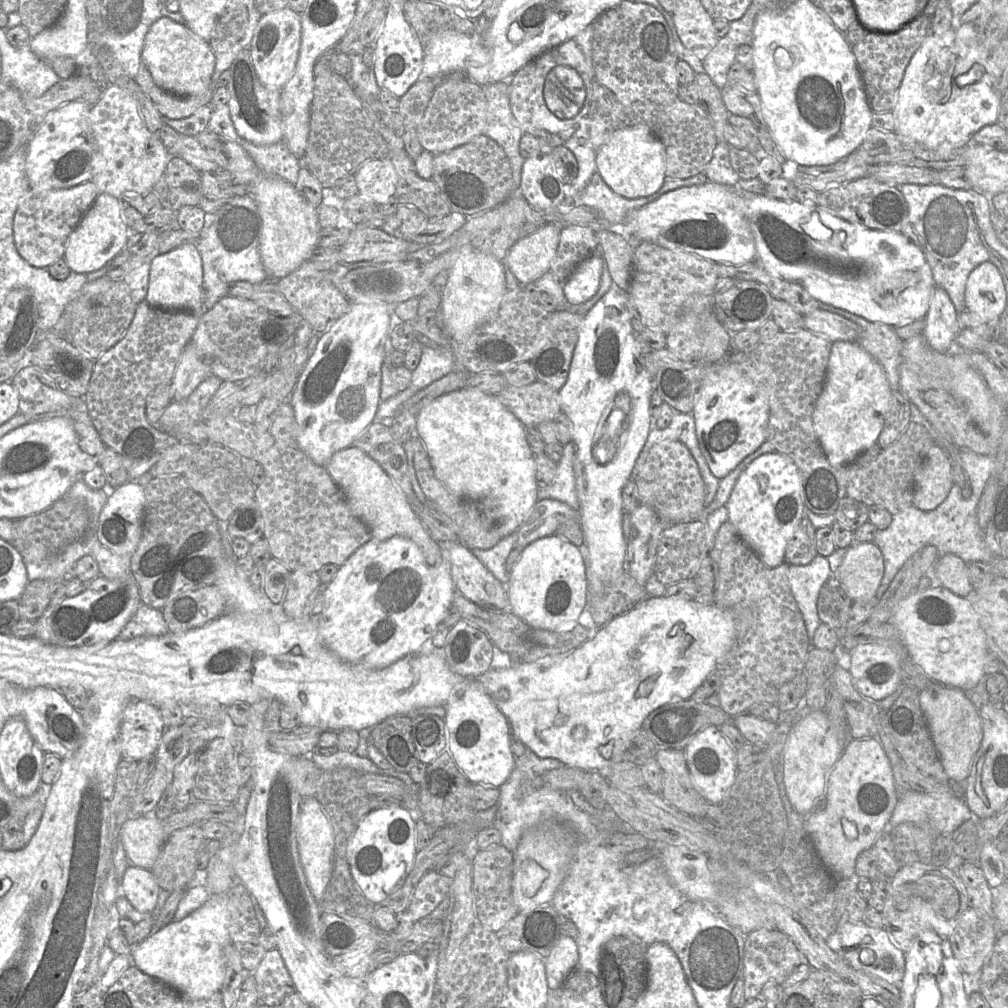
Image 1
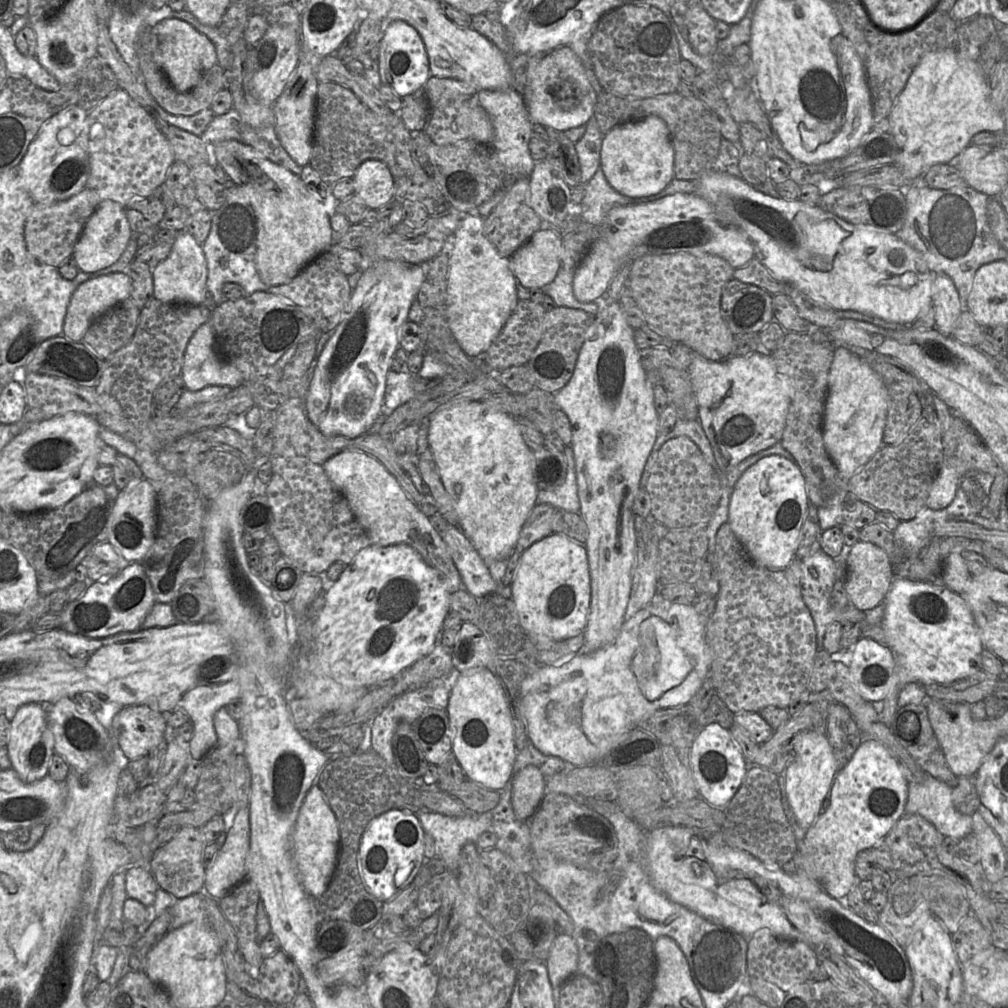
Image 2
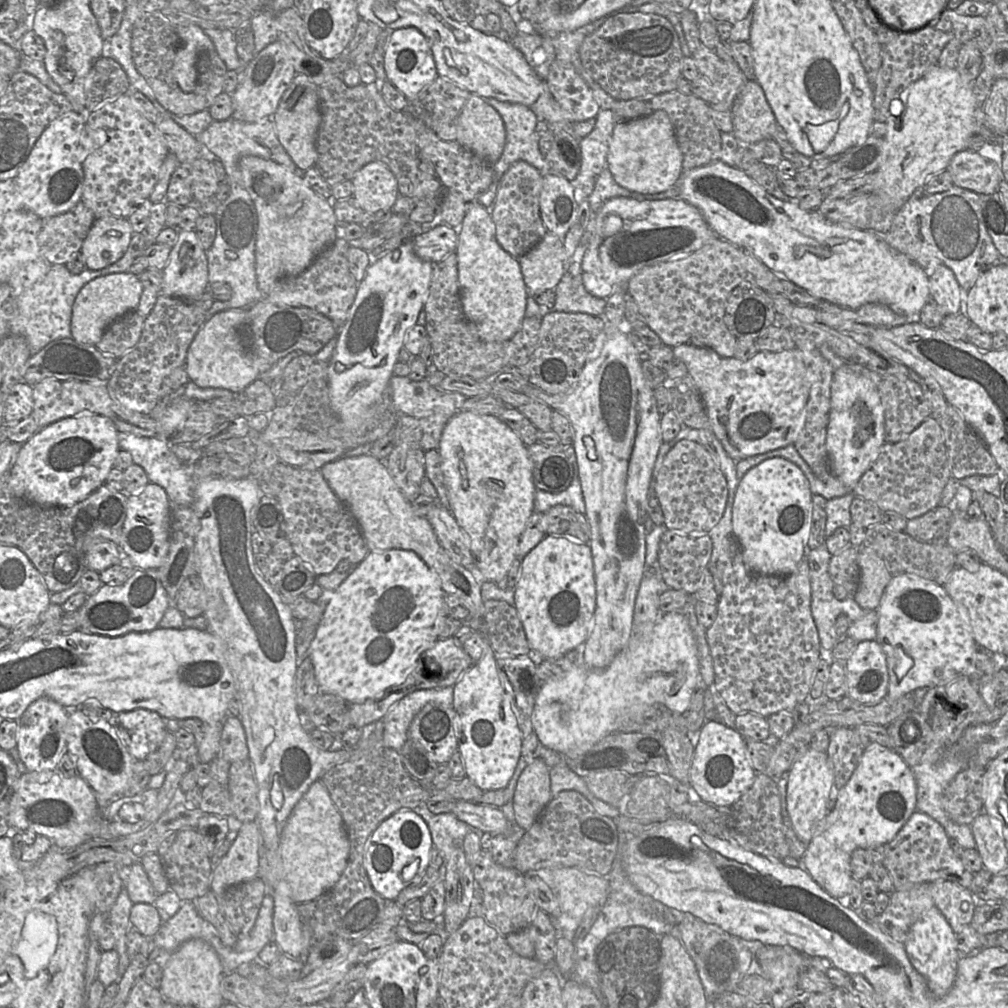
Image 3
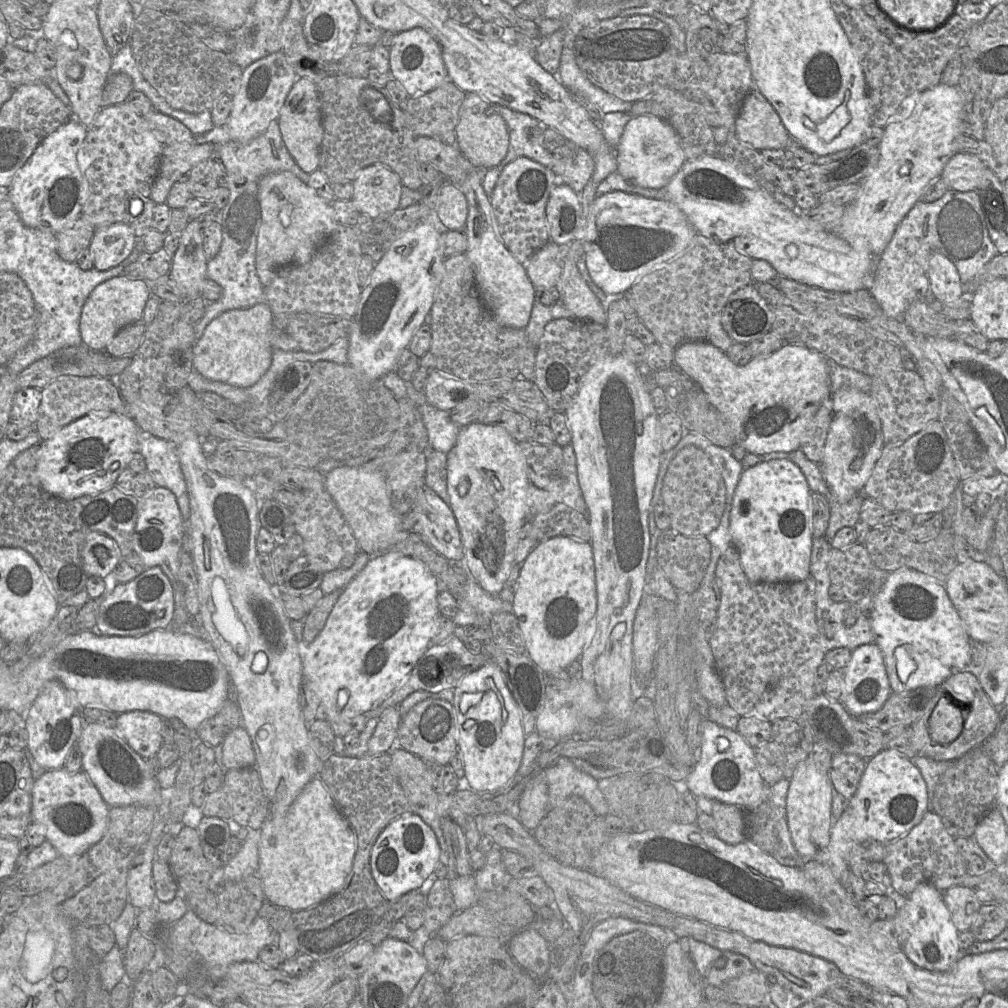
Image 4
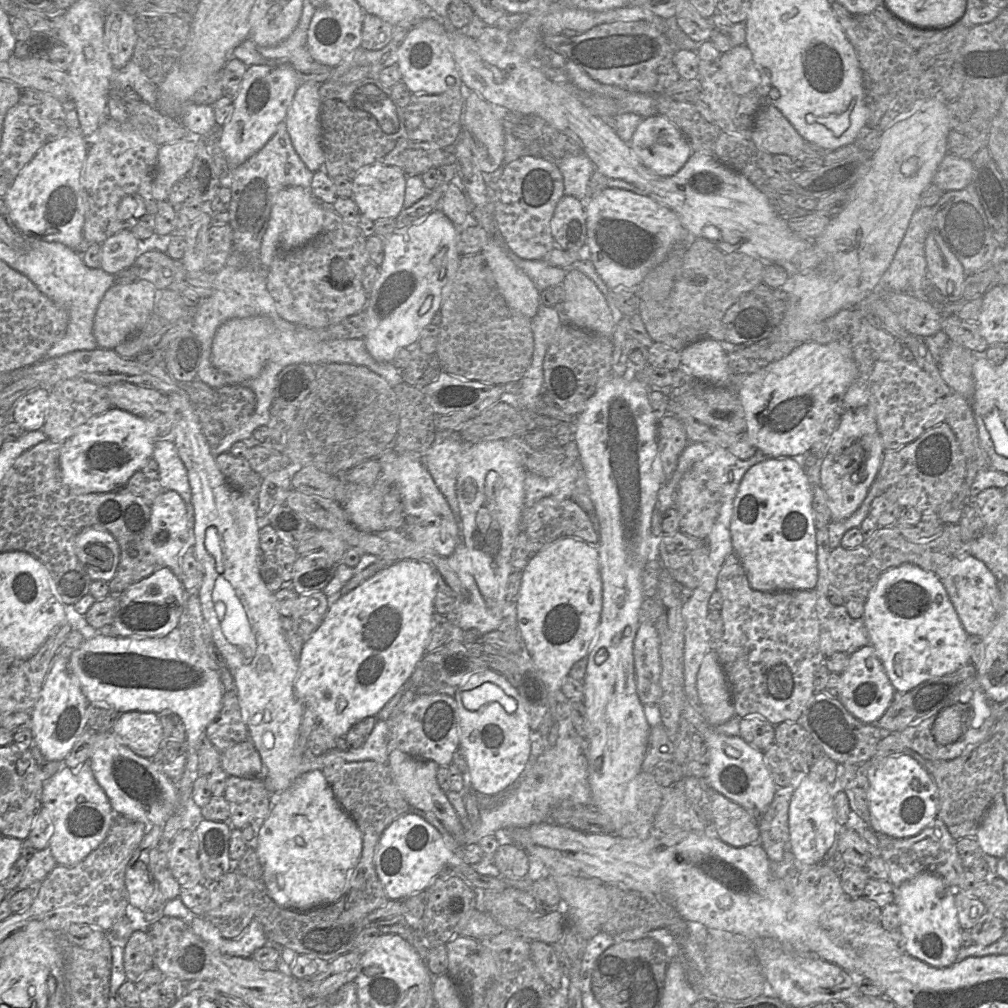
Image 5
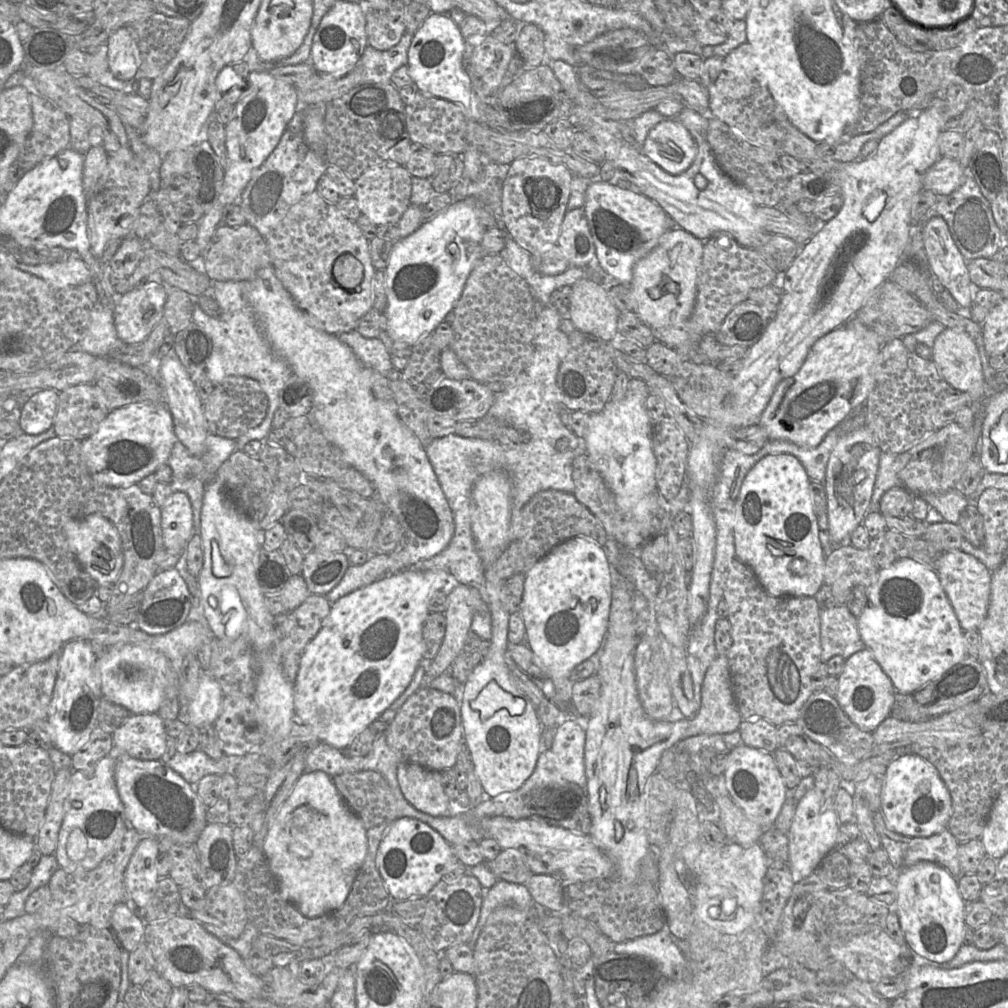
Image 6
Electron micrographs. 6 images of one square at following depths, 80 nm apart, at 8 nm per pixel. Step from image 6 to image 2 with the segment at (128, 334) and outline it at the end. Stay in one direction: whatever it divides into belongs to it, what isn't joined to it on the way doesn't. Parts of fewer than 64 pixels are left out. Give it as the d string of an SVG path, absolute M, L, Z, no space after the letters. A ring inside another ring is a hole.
M115 272L80 284L71 296L64 319L62 335L73 341L82 342L89 327L96 319L131 296L131 283L130 276L123 272Z

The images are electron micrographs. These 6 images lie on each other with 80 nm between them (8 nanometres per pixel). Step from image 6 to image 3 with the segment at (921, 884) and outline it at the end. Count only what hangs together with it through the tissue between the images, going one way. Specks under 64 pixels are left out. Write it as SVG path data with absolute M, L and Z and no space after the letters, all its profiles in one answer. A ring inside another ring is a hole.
M935 905L925 909L912 925L903 947L913 967L927 980L933 995L946 995L955 982L962 955L957 947L956 933Z

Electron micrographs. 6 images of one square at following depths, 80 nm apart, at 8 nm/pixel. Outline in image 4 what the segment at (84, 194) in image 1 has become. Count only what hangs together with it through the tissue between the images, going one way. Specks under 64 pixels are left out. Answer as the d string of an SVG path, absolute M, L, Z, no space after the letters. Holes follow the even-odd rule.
M81 214L71 228L56 233L57 252L61 259L75 262L79 254L89 247L95 229Z

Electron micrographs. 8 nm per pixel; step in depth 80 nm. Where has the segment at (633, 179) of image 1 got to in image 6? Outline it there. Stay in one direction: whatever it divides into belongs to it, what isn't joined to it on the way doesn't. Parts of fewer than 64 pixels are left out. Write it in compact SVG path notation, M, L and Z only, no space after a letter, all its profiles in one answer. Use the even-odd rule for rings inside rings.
M665 118L648 133L641 151L671 175L685 172L693 163L698 145L689 131L676 119Z

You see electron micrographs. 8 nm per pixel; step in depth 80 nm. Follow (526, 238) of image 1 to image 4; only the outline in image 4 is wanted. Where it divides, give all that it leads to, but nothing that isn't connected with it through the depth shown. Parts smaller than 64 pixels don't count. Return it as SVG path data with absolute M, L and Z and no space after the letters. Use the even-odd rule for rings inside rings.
M550 241L533 254L524 267L537 290L555 287L563 270L563 262L560 260L560 246Z

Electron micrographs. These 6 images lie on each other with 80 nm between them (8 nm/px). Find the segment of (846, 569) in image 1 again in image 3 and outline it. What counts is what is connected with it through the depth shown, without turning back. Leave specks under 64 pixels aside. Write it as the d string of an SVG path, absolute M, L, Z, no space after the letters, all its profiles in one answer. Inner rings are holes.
M866 546L858 547L859 584L852 595L858 605L866 611L876 610L892 574L877 553Z

